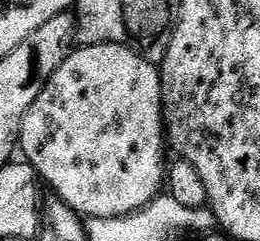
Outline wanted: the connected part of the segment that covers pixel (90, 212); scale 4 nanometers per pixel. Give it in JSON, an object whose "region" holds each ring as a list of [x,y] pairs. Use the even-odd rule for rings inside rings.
{"region":[[[103,43],[93,47],[80,47],[73,50],[64,60],[64,64],[50,77],[46,89],[38,93],[38,101],[30,105],[26,117],[22,117],[20,130],[19,150],[24,151],[23,158],[36,171],[37,176],[45,184],[53,187],[55,198],[75,209],[77,215],[88,219],[101,219],[102,217],[122,217],[132,215],[147,207],[157,195],[161,194],[166,183],[166,132],[164,130],[164,106],[162,105],[162,85],[157,64],[148,62],[143,55],[122,43]]]}

